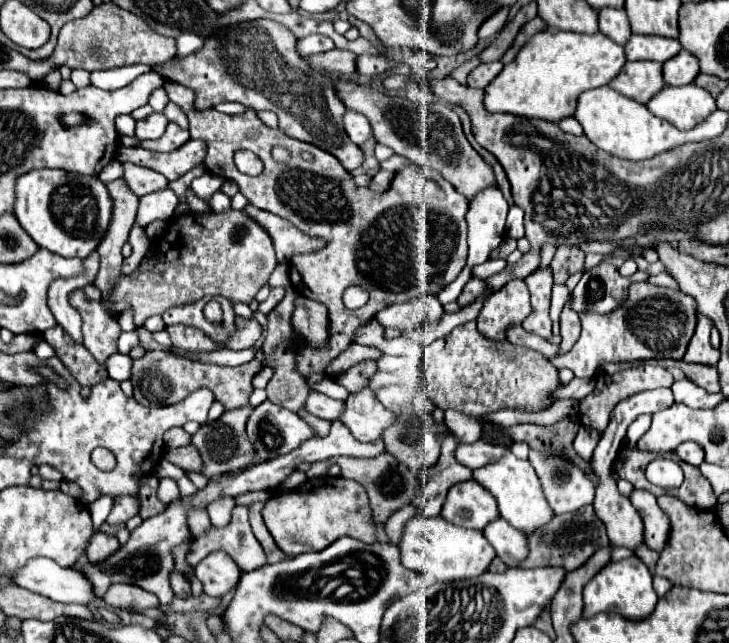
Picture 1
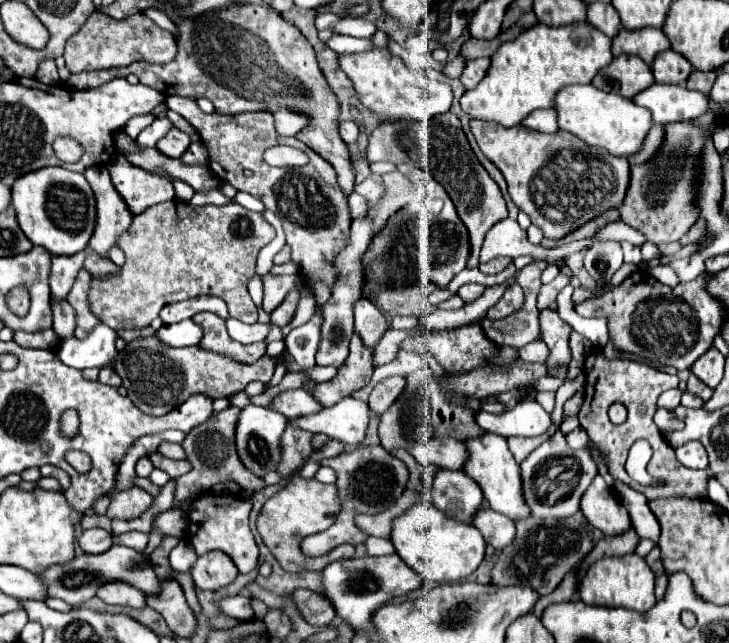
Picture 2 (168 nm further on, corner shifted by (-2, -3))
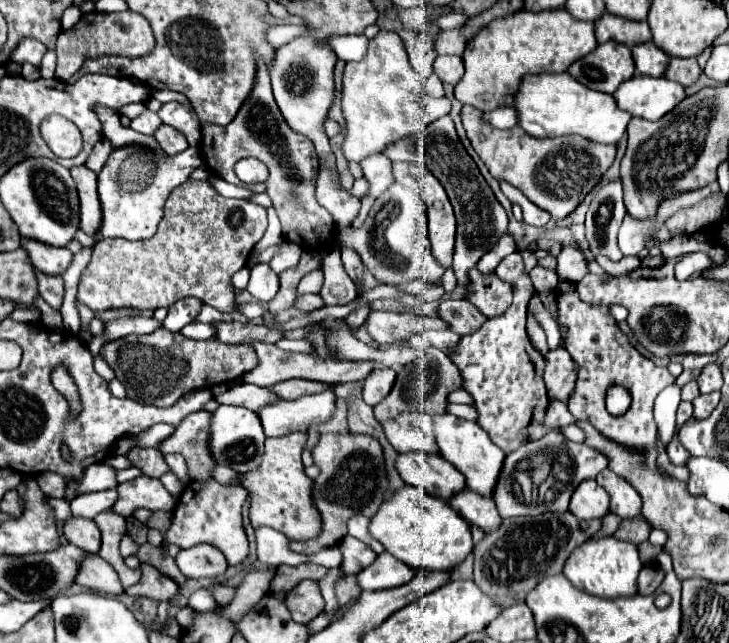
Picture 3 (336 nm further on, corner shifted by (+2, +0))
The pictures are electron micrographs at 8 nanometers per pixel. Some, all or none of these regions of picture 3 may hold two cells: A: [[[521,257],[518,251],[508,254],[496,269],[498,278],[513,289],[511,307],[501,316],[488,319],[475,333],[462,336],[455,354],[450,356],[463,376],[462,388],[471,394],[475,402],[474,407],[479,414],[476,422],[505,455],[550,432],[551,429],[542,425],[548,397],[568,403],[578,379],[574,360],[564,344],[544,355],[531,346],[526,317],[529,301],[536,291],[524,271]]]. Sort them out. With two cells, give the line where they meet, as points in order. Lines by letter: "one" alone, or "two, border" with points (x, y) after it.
A: two, border (544, 355), (542, 378), (548, 396)

